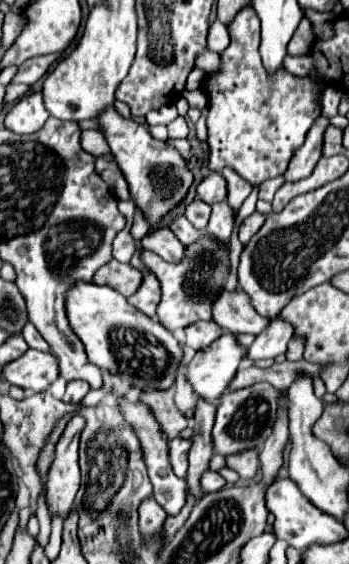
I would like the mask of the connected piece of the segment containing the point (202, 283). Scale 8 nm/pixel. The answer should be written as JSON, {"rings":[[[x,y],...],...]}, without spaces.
{"rings":[[[205,235],[187,245],[185,257],[177,263],[169,263],[147,249],[141,251],[141,261],[149,271],[155,273],[161,283],[163,297],[157,307],[157,317],[169,331],[181,331],[195,321],[213,321],[213,303],[219,299],[219,293],[223,291],[225,281],[231,273],[229,245]]]}

